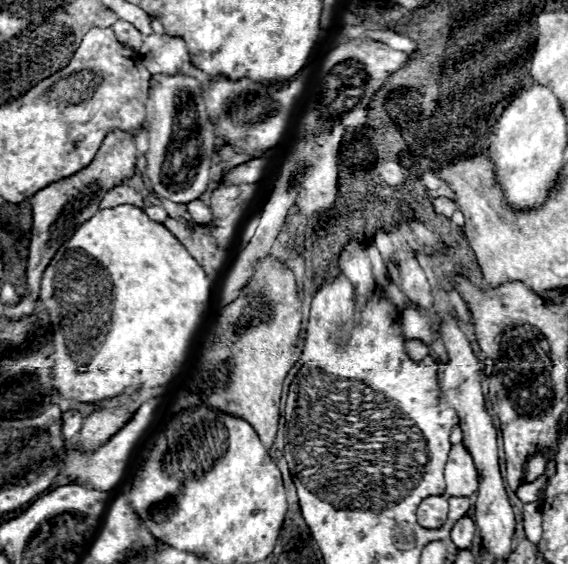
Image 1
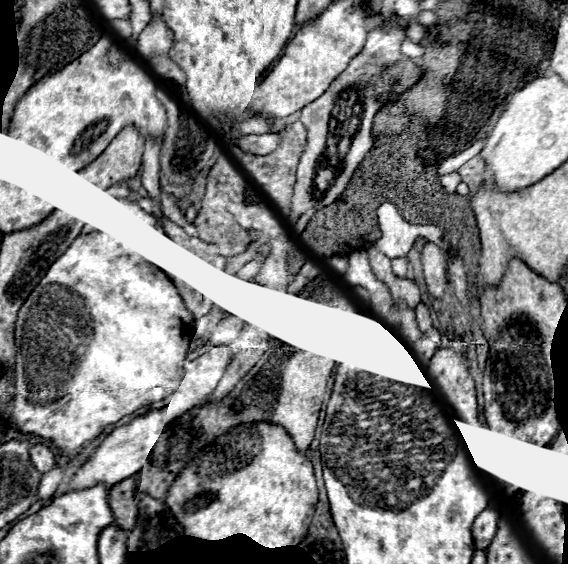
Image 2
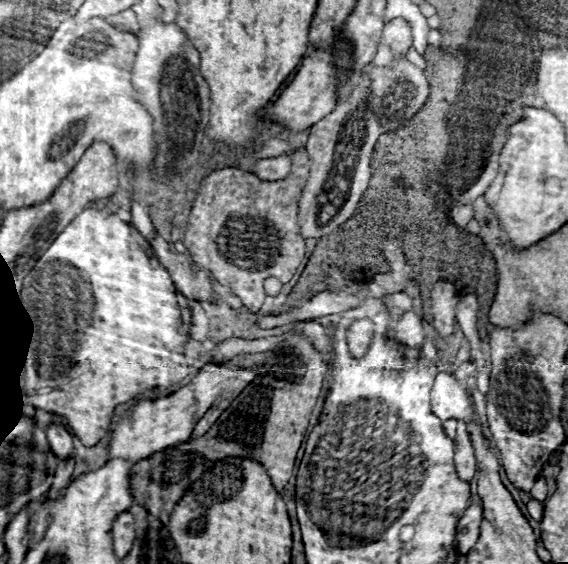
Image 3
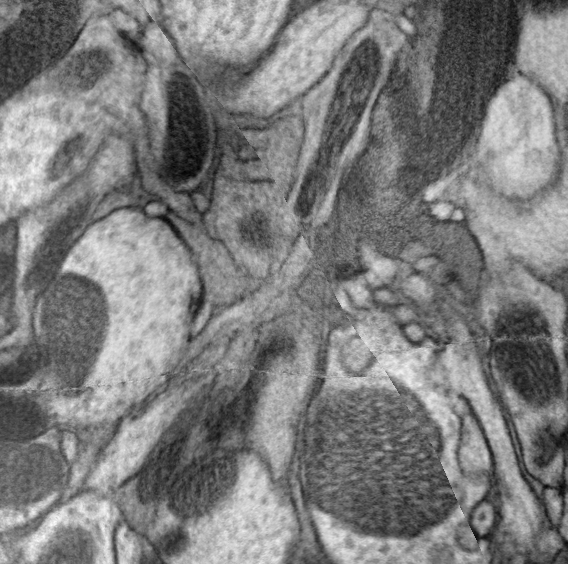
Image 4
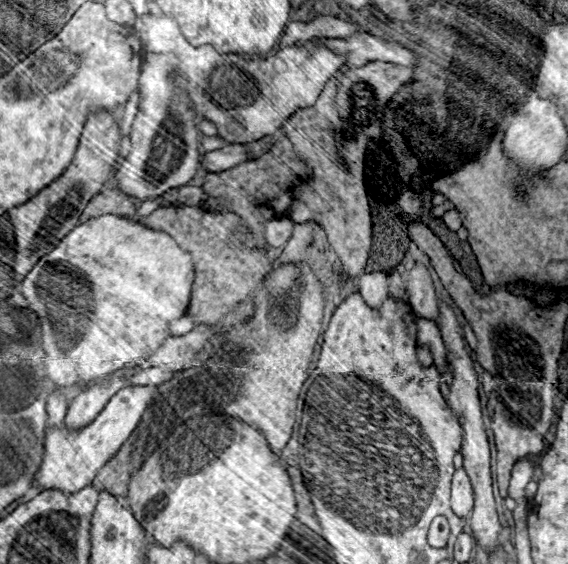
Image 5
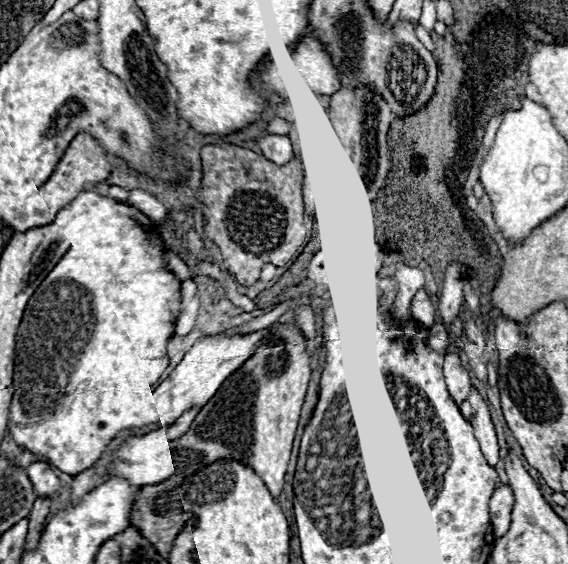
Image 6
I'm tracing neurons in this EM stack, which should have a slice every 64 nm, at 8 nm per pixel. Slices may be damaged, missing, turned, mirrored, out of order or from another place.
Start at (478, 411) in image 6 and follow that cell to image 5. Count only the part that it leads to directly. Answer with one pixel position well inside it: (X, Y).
(463, 495)

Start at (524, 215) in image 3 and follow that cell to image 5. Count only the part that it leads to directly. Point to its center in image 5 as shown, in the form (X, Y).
(537, 139)

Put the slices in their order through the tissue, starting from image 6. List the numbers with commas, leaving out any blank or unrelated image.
6, 3, 2, 4, 1, 5

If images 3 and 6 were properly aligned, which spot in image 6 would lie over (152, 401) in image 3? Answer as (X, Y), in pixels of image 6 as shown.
(140, 429)

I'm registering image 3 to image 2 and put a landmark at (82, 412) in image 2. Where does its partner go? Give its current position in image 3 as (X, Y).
(92, 383)

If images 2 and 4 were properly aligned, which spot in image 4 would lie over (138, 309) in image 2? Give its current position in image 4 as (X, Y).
(152, 288)

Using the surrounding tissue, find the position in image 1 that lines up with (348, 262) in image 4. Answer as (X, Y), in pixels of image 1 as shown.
(351, 230)

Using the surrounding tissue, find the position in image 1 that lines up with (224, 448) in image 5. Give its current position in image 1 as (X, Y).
(221, 437)

